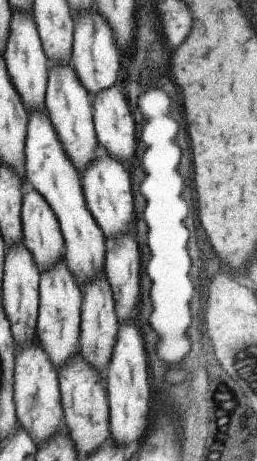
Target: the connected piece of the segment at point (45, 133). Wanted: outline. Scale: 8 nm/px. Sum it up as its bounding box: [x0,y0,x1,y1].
[25,108,106,289]

